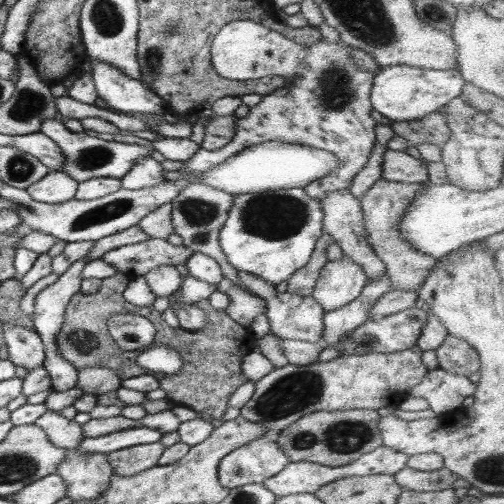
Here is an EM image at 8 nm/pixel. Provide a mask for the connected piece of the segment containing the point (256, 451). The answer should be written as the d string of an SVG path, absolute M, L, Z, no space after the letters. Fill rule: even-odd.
M261 437L221 458L218 478L227 489L260 484L278 474L290 461L272 440Z

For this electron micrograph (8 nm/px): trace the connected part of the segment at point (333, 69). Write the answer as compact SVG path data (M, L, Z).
M250 19L226 23L211 44L211 63L220 76L231 81L279 76L287 83L281 89L265 94L258 106L250 107L246 117L236 117L237 128L226 146L211 151L199 148L180 171L206 172L248 146L280 141L313 146L337 156L337 169L303 187L310 198L321 202L327 192L349 188L354 176L368 164L370 152L377 143L377 122L370 115L375 74L362 70L349 50L351 48L346 44L328 42L324 36L310 46L300 46L277 30Z

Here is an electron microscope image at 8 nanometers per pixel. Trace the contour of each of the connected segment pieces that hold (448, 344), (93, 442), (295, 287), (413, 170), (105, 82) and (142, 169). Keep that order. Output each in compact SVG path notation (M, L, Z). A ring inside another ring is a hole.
M449 335L435 353L439 368L448 373L475 379L480 370L476 350L454 336Z
M133 426L132 428L123 428L117 432L104 434L97 438L84 438L80 445L76 447L76 450L82 453L108 454L122 448L151 444L160 440L161 434L158 430L147 426Z
M322 233L322 236L315 242L314 250L306 266L296 270L288 279L288 292L302 297L311 297L322 267L329 261L326 249L334 242L335 240L328 233Z
M386 148L384 153L381 178L394 182L426 183L428 169L426 160L410 156L406 151Z
M94 60L91 75L97 96L114 112L161 114L166 111L162 98L146 88L138 79L126 76L111 64Z
M147 154L143 156L131 169L119 179L121 187L126 190L140 190L162 184L166 179L165 170L161 162L157 162Z

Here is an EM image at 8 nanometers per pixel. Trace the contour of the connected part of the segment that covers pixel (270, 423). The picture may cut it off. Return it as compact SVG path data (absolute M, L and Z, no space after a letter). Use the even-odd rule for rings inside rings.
M418 346L394 353L344 354L328 362L317 362L307 366L288 364L272 370L256 382L255 391L250 400L242 407L241 415L250 422L263 424L267 430L280 432L305 414L316 411L336 411L350 409L370 409L377 411L383 406L398 406L414 386L417 386L427 374L422 363Z

